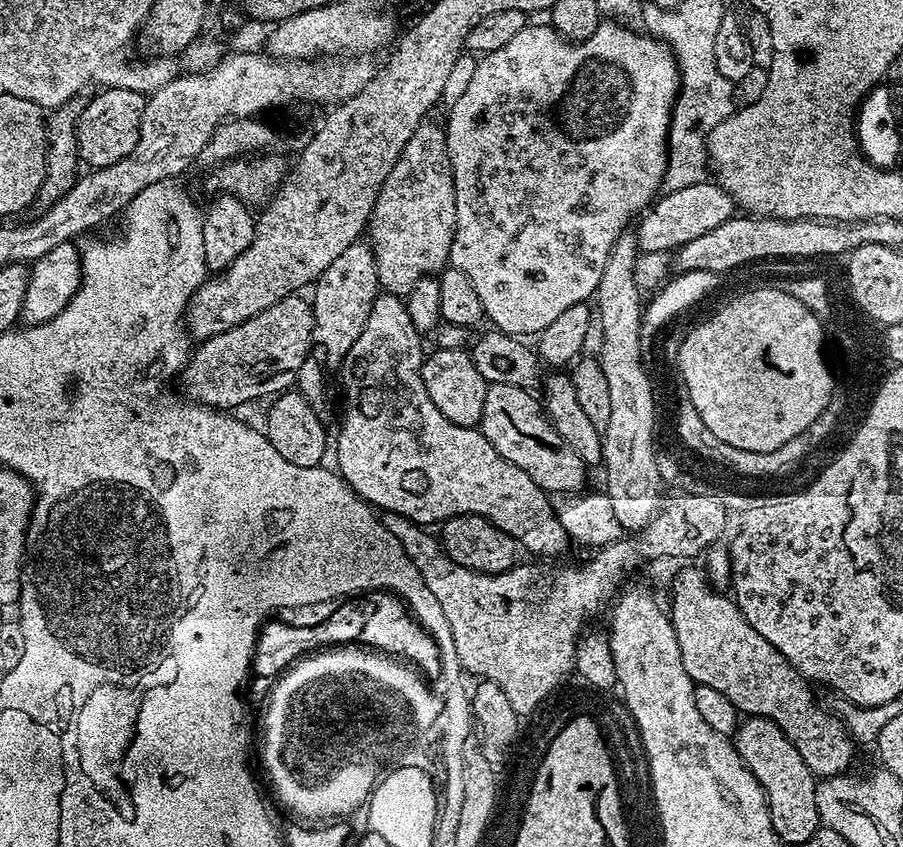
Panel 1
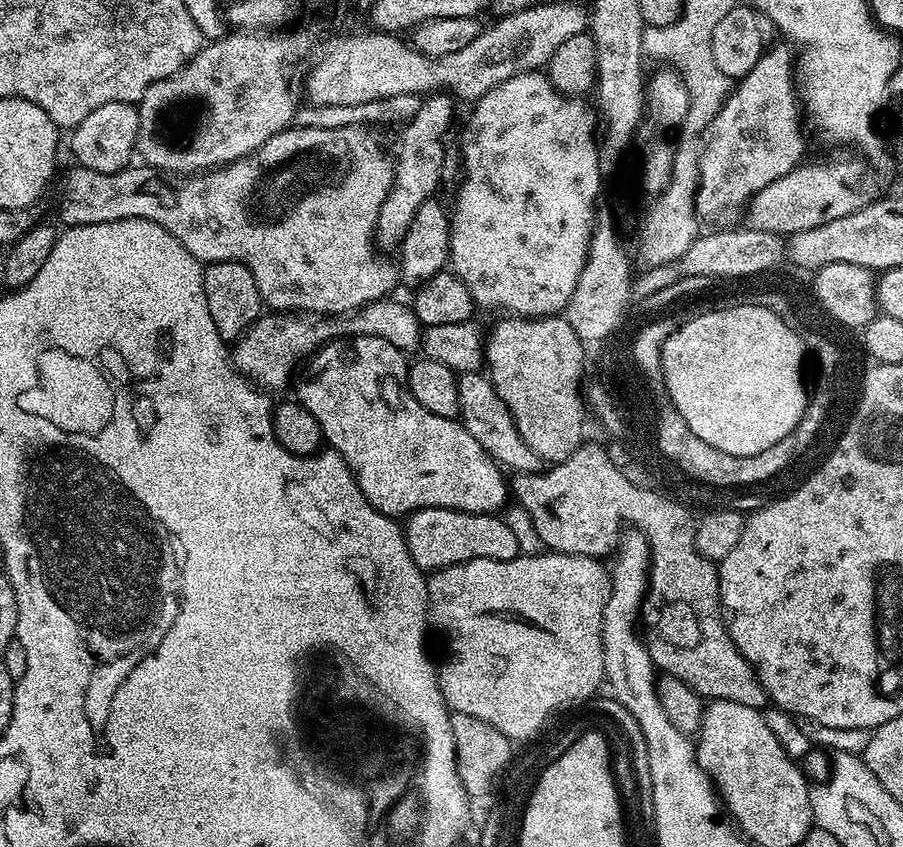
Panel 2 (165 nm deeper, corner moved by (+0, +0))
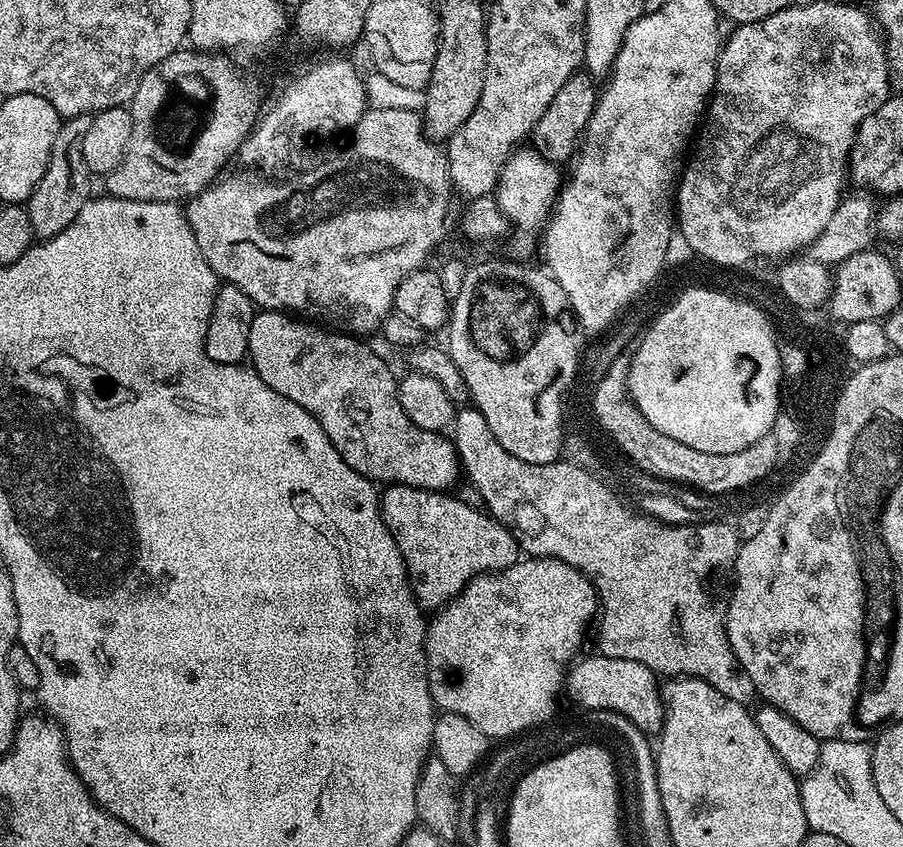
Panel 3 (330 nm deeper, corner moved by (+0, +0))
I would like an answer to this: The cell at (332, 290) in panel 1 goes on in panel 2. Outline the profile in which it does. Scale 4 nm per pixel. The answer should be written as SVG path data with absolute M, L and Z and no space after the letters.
M433 92L421 99L418 114L414 114L414 118L403 125L400 149L394 152L396 176L392 179L392 189L386 196L386 202L382 202L382 210L376 223L374 240L381 249L399 249L410 222L414 222L414 214L418 214L418 206L426 203L439 189L444 146L448 136L446 134L452 124L452 115L456 112L455 106L457 107L451 95Z

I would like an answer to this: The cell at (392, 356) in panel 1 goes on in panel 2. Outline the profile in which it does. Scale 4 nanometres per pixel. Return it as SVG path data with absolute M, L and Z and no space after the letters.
M353 336L341 339L339 342L329 342L311 357L308 366L308 377L297 386L295 399L317 420L318 426L323 432L323 439L328 444L332 443L329 445L348 463L348 469L354 474L362 494L370 502L370 506L374 506L374 510L393 518L407 518L411 512L416 512L420 508L449 508L455 512L496 514L509 503L510 484L507 479L504 481L503 474L505 475L505 473L502 471L501 465L492 459L489 452L482 450L482 446L478 446L474 434L470 434L470 430L466 430L459 419L451 420L442 418L438 414L430 414L430 410L426 410L426 406L419 404L418 398L414 398L414 394L410 394L408 389L409 357L405 353L399 352L390 342L386 342L386 338Z

